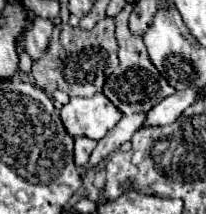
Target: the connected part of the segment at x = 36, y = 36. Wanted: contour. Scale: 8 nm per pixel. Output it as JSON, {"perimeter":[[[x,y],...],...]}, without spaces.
{"perimeter":[[[34,16],[32,26],[24,34],[24,50],[30,54],[32,60],[38,60],[38,56],[42,56],[46,52],[52,30],[54,30],[54,24],[50,20]]]}

